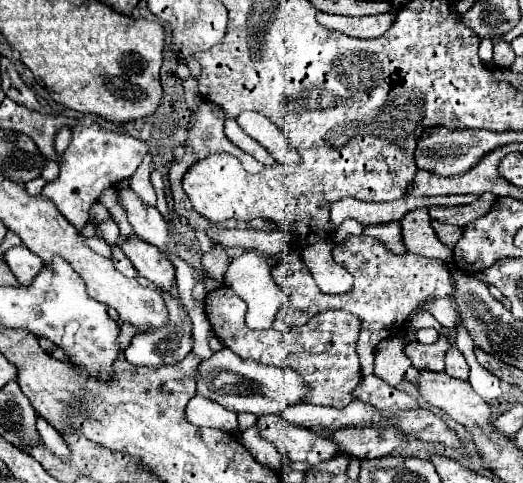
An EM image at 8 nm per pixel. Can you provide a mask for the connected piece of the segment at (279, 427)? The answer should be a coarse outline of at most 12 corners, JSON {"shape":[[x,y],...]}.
{"shape":[[280,415],[258,417],[258,433],[280,455],[306,465],[336,445]]}

